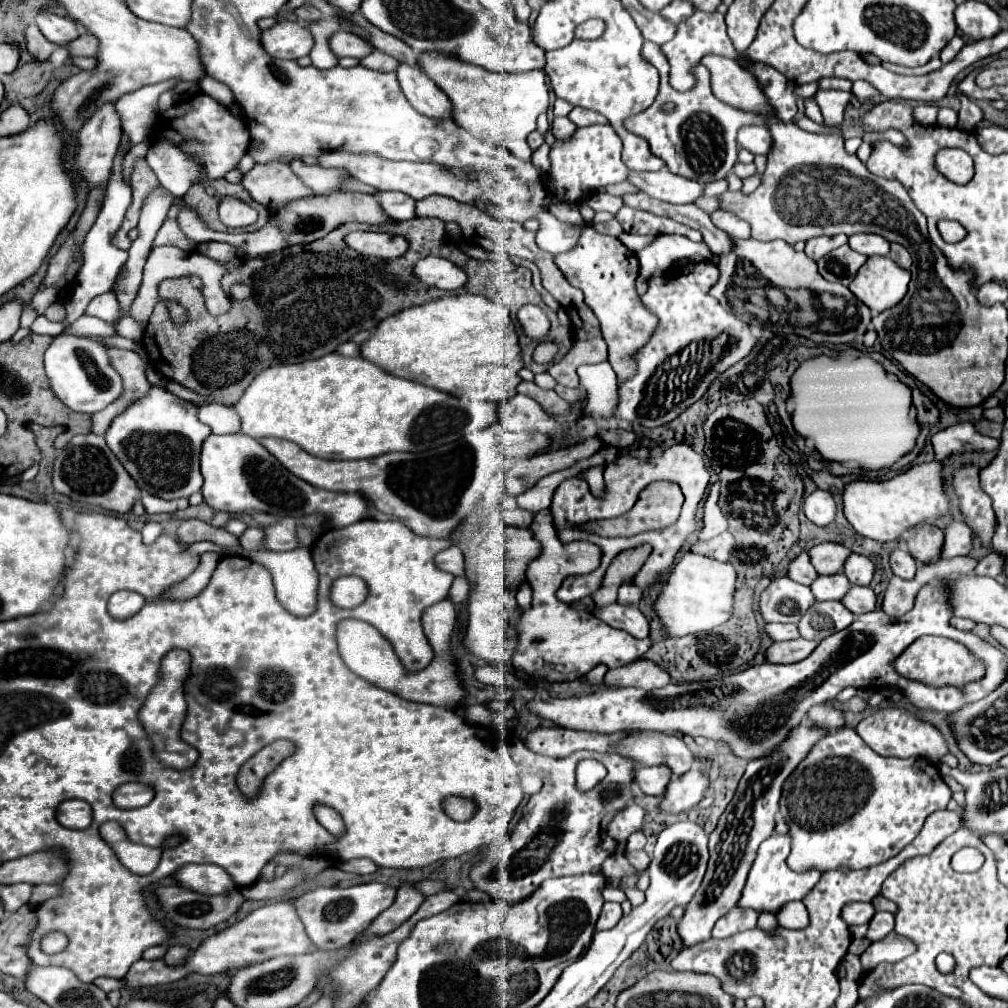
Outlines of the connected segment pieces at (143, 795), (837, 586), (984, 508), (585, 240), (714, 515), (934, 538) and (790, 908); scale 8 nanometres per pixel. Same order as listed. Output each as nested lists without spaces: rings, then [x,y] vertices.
[[[141,782],[123,784],[113,792],[113,804],[123,810],[141,808],[141,806],[149,804],[149,800],[153,800],[153,790]]]
[[[843,572],[833,576],[819,576],[813,584],[813,596],[817,600],[843,600],[843,596],[849,592],[851,582],[843,576]]]
[[[971,464],[965,466],[965,468],[959,468],[955,472],[953,486],[955,486],[957,496],[961,498],[961,512],[967,516],[967,524],[971,526],[973,534],[977,538],[981,536],[983,544],[989,544],[991,538],[993,538],[993,532],[995,532],[995,512],[993,512],[993,506],[991,506],[989,496],[985,496],[985,492],[979,486],[979,468],[977,466],[971,466]]]
[[[593,226],[583,228],[581,240],[575,250],[559,254],[555,264],[561,268],[569,284],[579,288],[585,294],[585,304],[595,312],[601,322],[603,338],[609,346],[609,364],[617,374],[619,382],[629,380],[635,368],[635,354],[649,342],[649,336],[657,330],[657,316],[653,316],[643,304],[635,290],[637,256],[617,238],[599,234]]]
[[[715,484],[715,486],[711,488],[711,494],[709,494],[709,498],[707,498],[707,502],[705,502],[703,526],[701,526],[701,530],[697,532],[699,540],[709,540],[709,538],[725,532],[727,526],[729,526],[727,520],[725,520],[725,516],[723,516],[721,510],[719,510],[717,500],[719,500],[719,484]]]
[[[925,524],[911,540],[907,540],[907,548],[911,556],[921,564],[931,564],[941,556],[943,530],[933,524]]]
[[[789,902],[779,914],[777,914],[777,920],[783,928],[789,928],[789,930],[801,930],[809,924],[809,914],[807,914],[807,908],[803,902]]]

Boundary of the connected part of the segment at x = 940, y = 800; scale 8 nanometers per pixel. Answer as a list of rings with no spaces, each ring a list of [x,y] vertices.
[[[849,726],[823,736],[791,772],[783,784],[779,812],[789,826],[791,854],[787,864],[795,872],[807,870],[861,870],[897,856],[921,832],[925,818],[935,810],[945,810],[951,800],[951,790],[943,782],[935,764],[925,758],[883,758],[877,756],[857,732]]]

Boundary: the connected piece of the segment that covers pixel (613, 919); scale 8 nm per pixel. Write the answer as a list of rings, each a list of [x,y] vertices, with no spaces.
[[[605,902],[603,910],[601,910],[601,916],[597,920],[597,932],[617,926],[619,920],[621,920],[621,906],[615,904],[615,902]]]

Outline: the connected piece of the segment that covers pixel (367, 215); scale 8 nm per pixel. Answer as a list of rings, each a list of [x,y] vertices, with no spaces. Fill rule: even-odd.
[[[333,192],[327,196],[313,196],[307,200],[295,200],[281,210],[281,228],[287,232],[287,240],[291,244],[309,244],[345,222],[361,222],[361,224],[385,224],[391,218],[381,212],[375,196],[361,194],[361,192]]]

